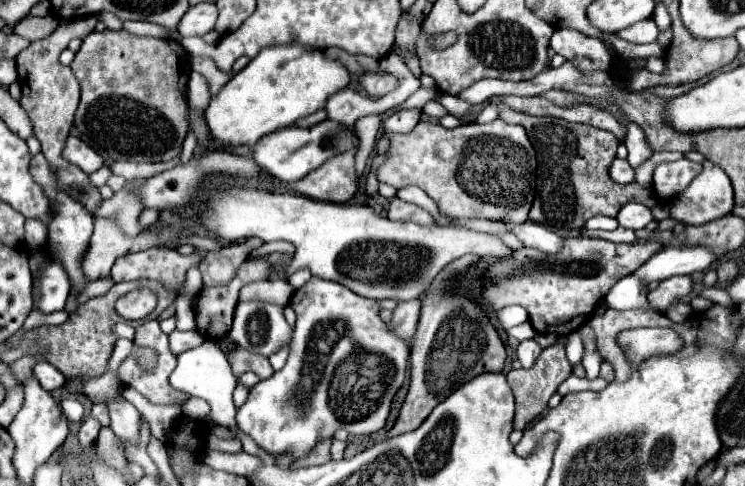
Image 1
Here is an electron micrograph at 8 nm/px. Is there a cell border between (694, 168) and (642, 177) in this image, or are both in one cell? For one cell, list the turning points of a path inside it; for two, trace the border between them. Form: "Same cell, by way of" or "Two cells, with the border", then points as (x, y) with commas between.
Two cells, with the border (652, 188), (655, 167), (657, 167), (661, 162), (678, 161), (684, 158)

